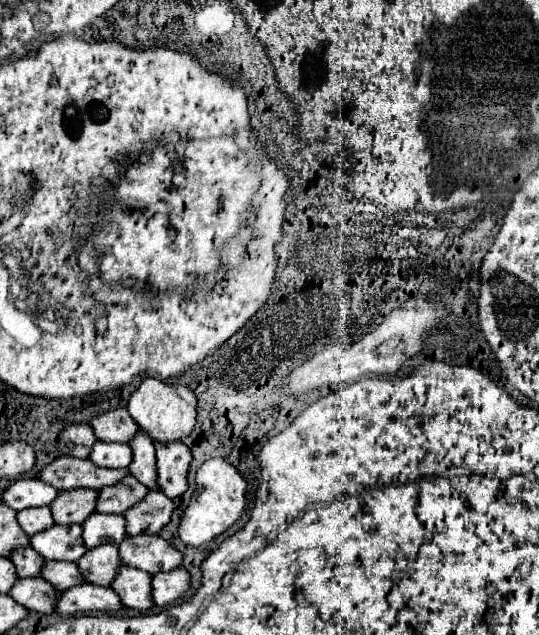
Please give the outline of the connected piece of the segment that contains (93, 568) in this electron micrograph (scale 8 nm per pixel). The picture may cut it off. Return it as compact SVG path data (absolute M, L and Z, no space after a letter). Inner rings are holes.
M99 545L99 549L89 549L83 555L83 561L77 561L77 565L89 583L101 585L101 587L111 587L123 561L119 557L119 547Z

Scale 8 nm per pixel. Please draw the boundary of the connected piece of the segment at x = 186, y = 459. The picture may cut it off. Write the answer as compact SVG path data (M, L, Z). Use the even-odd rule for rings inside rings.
M153 441L157 451L157 473L159 473L159 487L169 499L181 497L189 483L189 463L191 463L191 451L185 443L179 441L179 445L159 445L159 441Z

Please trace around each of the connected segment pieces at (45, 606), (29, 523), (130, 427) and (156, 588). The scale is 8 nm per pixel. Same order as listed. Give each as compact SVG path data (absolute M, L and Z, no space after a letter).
M43 577L19 579L19 585L15 585L15 589L11 589L9 595L29 611L37 611L45 615L55 611L59 599L59 591Z
M49 507L47 509L25 509L25 511L19 511L17 513L17 521L19 521L19 525L23 527L23 531L27 535L41 533L41 531L45 531L45 529L55 525Z
M123 407L95 417L95 421L91 421L91 427L95 429L99 441L119 441L119 443L129 443L139 431L139 425L135 425L131 415Z
M175 569L171 573L157 573L153 575L153 599L157 605L171 605L175 603L179 597L183 597L191 583L189 583L191 575L187 569Z

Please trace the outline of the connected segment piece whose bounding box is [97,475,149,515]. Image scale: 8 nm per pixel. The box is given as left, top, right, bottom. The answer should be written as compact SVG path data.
M127 475L119 485L111 485L111 489L99 491L99 513L115 513L123 515L127 509L137 505L149 489L145 485L139 485L135 477Z

